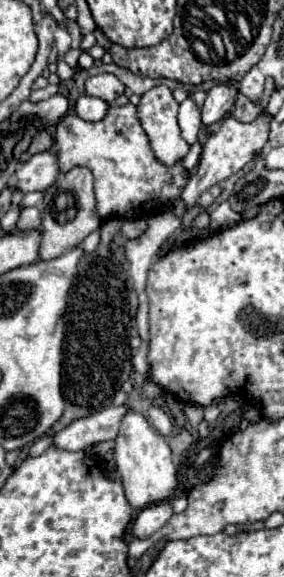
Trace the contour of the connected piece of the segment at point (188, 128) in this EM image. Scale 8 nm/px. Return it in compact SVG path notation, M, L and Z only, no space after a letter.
M196 91L188 95L186 101L180 103L180 113L178 113L178 123L182 129L182 137L192 145L198 139L198 131L202 127L200 121L200 109L206 99L206 91Z

